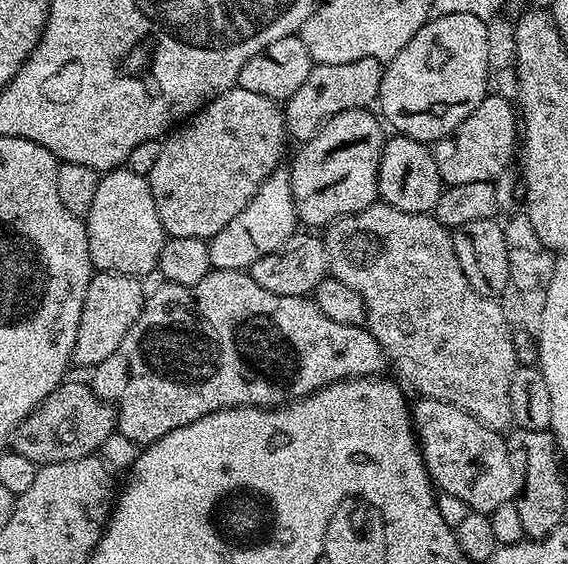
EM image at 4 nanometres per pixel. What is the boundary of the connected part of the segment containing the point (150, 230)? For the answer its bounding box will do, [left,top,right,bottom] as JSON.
[87,169,166,277]

